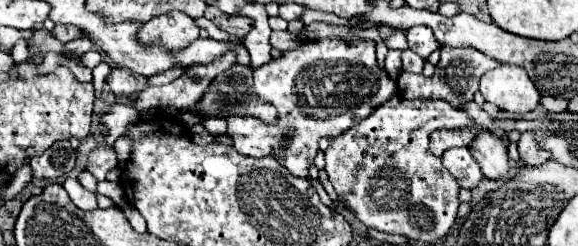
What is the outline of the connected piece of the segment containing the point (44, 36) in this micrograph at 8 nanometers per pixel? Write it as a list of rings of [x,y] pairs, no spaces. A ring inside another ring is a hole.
[[[40,29],[34,33],[34,37],[28,41],[28,47],[34,47],[34,45],[40,45],[42,53],[48,53],[48,51],[54,51],[54,53],[60,53],[62,51],[62,43],[58,39],[54,39],[48,31]]]

